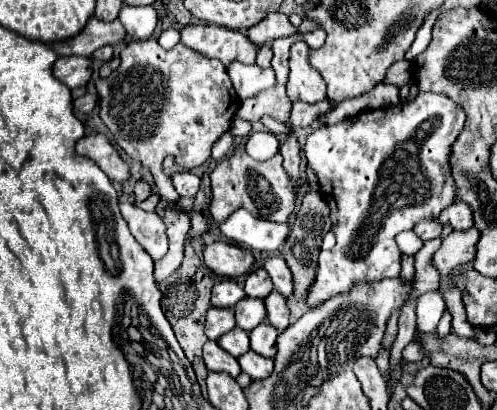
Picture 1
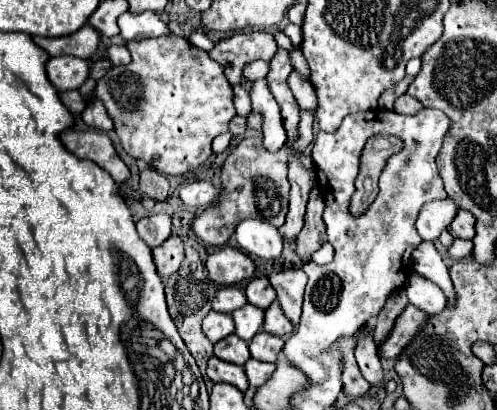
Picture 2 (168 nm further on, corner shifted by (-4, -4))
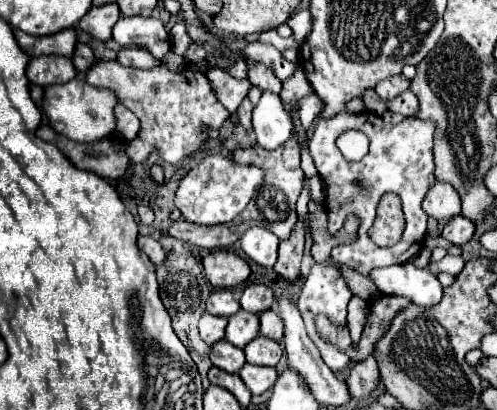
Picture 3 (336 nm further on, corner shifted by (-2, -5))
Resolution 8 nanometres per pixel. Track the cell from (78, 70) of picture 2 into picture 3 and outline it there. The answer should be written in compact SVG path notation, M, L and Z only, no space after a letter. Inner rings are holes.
M34 57L28 65L28 79L40 87L62 85L76 77L70 57Z

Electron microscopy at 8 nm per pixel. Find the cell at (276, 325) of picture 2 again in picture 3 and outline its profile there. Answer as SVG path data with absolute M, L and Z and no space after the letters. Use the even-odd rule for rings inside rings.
M268 309L266 313L260 315L260 333L264 337L270 337L270 339L276 339L280 341L282 339L282 319L278 317L278 313L274 309Z

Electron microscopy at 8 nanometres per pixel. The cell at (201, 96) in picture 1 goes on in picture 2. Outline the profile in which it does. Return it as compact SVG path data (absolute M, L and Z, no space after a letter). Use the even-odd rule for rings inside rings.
M170 34L170 36L162 36L162 38L146 38L146 40L132 40L128 42L128 50L132 52L132 62L126 64L126 66L112 66L98 82L96 82L96 90L94 94L102 100L106 112L110 114L110 118L116 122L116 134L124 146L124 150L140 160L140 162L146 162L150 166L154 166L158 172L162 174L188 174L192 172L194 168L198 168L202 162L206 162L206 158L212 154L212 140L214 136L222 134L228 130L228 122L236 116L236 108L234 108L234 102L232 102L232 86L228 84L228 80L224 78L224 72L222 72L222 66L216 64L204 50L192 46L186 38L182 36L176 36L176 34Z

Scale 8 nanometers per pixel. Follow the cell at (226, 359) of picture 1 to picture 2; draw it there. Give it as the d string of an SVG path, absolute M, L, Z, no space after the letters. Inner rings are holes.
M212 356L208 360L208 370L206 370L208 378L212 382L226 382L226 384L232 384L236 386L240 392L246 392L248 388L248 378L244 374L244 368L242 366L236 366L236 364L230 364L230 362L224 362L216 356Z

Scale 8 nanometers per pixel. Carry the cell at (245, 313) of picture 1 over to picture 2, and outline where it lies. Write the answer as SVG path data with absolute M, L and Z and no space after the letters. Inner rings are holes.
M246 304L242 308L238 308L236 312L232 312L232 318L234 318L234 324L236 324L236 330L234 334L246 342L250 342L260 330L262 330L262 324L264 324L264 310L252 306L252 304Z

